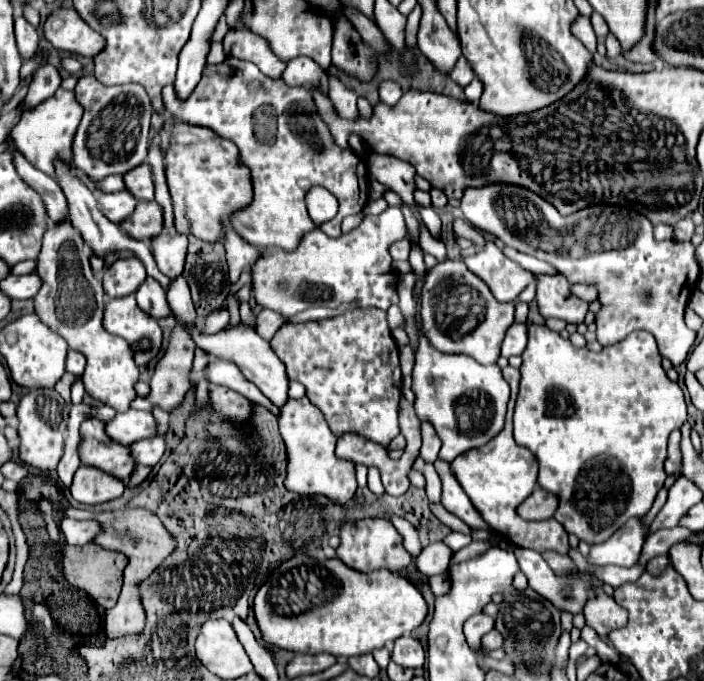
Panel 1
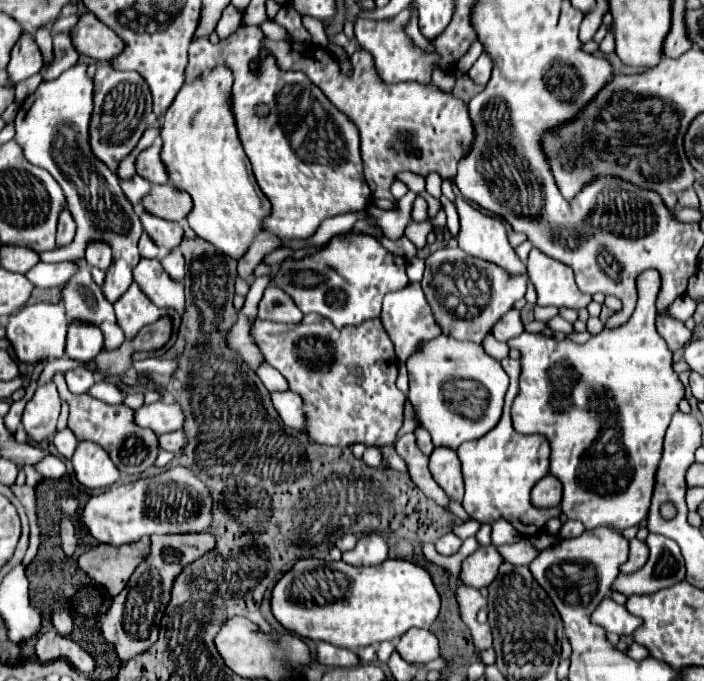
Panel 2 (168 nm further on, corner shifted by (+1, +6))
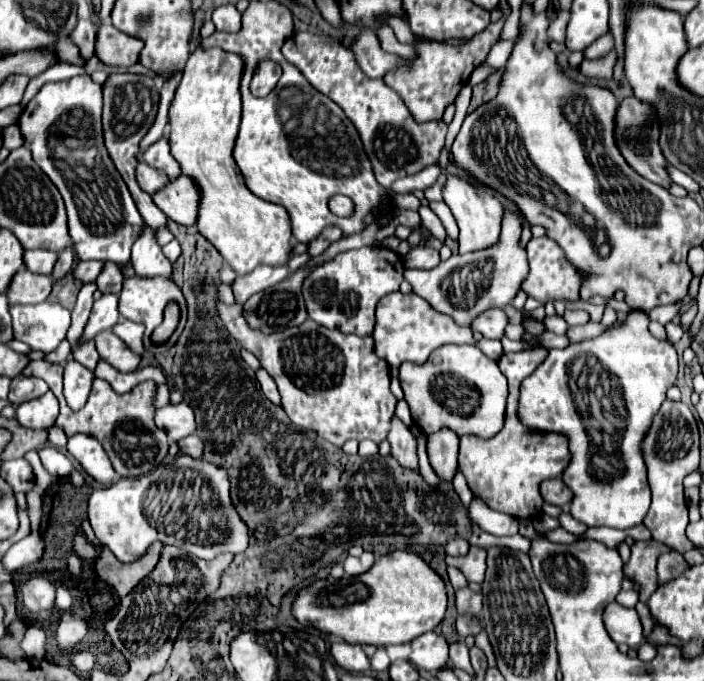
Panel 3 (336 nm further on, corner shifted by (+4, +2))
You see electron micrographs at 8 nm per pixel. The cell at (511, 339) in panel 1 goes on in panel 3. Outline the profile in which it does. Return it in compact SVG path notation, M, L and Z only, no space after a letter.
M489 309L473 321L473 331L479 331L487 339L501 339L505 335L507 325L509 317L503 309Z

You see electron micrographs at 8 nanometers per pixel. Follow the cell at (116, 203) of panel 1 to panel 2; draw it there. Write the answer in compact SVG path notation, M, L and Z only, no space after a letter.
M134 175L132 179L122 181L120 185L122 185L122 189L124 189L126 197L132 201L132 205L134 205L134 207L138 207L138 209L140 209L142 197L144 197L144 195L148 195L148 191L150 191L150 187L152 187L152 183L148 183L148 181L146 181L146 179L142 179L140 175Z

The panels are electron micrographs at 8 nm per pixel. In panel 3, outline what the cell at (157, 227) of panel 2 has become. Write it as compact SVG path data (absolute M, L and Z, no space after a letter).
M113 73L103 83L103 139L105 139L107 153L109 153L111 161L115 163L117 171L121 173L123 181L127 183L131 197L135 199L135 205L137 205L145 225L155 231L161 227L167 227L167 217L161 209L155 207L151 195L145 195L145 191L141 191L137 187L137 181L135 181L137 159L135 159L135 155L137 155L141 137L147 133L147 129L151 127L151 123L155 119L157 103L159 103L159 95L153 89L153 77L149 77L149 75L129 77L129 73Z

